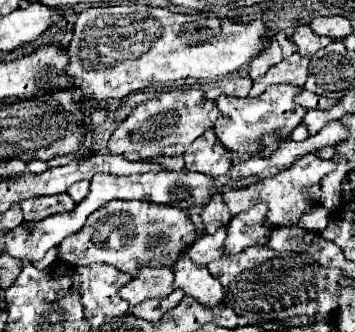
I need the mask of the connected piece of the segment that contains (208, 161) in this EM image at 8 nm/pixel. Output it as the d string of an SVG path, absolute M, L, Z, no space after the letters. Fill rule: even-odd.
M209 130L185 150L185 168L191 172L203 172L209 176L223 176L231 168L229 150L221 146L213 130Z

